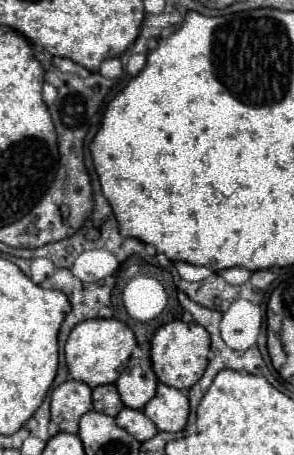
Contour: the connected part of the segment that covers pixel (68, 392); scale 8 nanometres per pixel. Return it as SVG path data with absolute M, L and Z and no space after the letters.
M64 381L52 393L52 421L60 431L76 433L78 421L92 409L92 389L82 381Z

